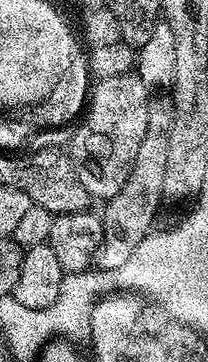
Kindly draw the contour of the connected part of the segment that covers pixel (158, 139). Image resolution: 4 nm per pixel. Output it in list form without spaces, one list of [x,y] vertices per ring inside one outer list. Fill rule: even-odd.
[[[155,119],[148,126],[140,148],[136,150],[136,158],[132,162],[132,170],[120,186],[115,196],[101,205],[100,223],[102,225],[102,241],[94,254],[94,264],[99,269],[122,266],[128,260],[132,250],[140,244],[151,231],[150,223],[162,200],[162,179],[164,178],[164,162],[167,161],[169,119]]]

